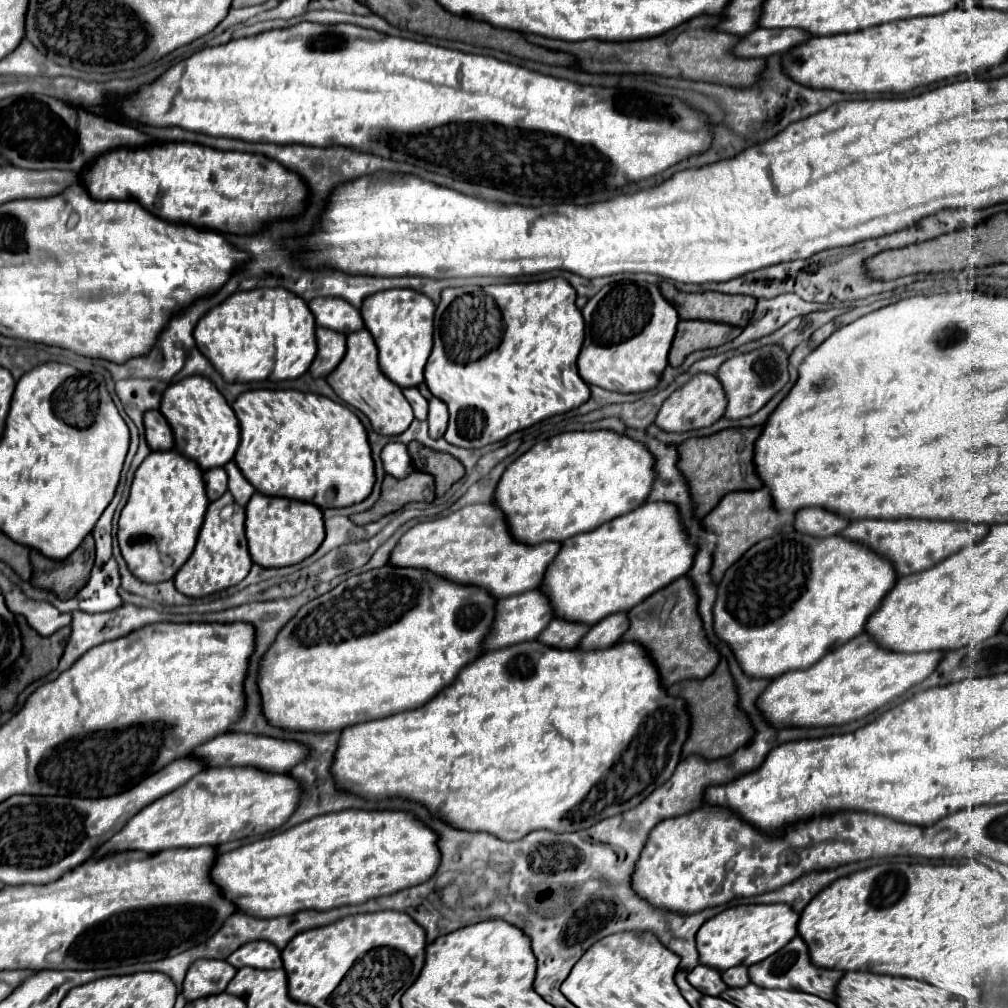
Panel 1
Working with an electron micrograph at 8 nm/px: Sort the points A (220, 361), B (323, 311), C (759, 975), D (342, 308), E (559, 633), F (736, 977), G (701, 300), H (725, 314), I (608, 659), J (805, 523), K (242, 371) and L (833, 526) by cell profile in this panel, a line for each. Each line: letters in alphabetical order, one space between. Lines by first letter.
A K
B D
C
E
F
G H
I
J L

